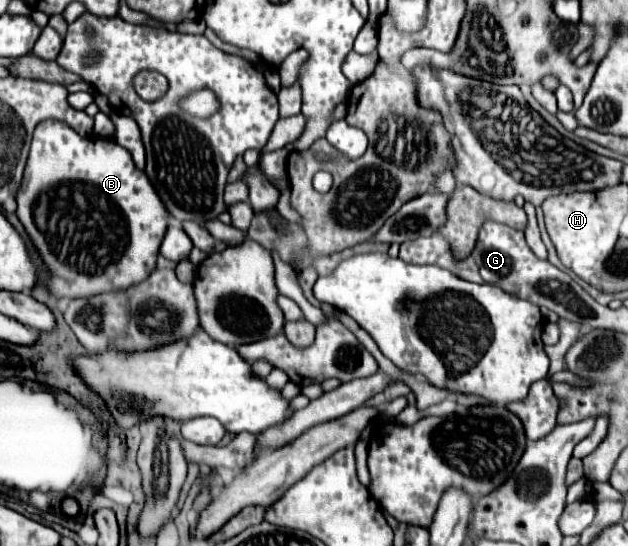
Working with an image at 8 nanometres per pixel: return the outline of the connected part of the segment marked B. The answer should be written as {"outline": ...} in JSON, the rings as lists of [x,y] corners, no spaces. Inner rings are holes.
{"outline":[[[44,120],[36,126],[16,202],[20,222],[52,272],[50,292],[58,298],[86,298],[108,290],[124,290],[148,278],[156,266],[156,254],[170,218],[146,174],[136,170],[128,150],[114,138],[82,138],[58,120]]]}

